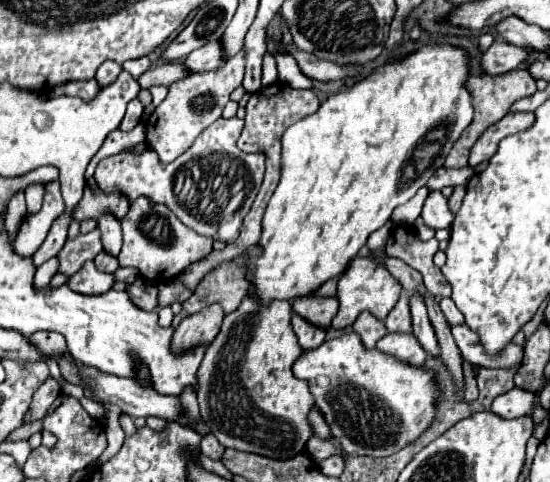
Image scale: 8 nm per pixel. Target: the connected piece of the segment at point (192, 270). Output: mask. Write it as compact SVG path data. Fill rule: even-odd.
M275 82L267 88L261 88L259 92L255 92L249 102L247 102L247 116L245 116L245 128L237 140L237 146L243 150L243 152L261 152L267 156L267 172L265 172L265 180L261 184L261 190L251 206L251 210L247 212L245 220L243 220L243 228L241 228L241 236L233 242L233 244L227 244L223 250L213 250L207 258L187 266L183 270L183 274L179 276L181 282L189 288L189 290L195 290L197 284L203 280L203 276L207 276L213 268L217 268L219 264L227 262L227 260L233 260L233 256L239 256L241 252L245 252L245 248L249 248L251 244L257 244L259 238L261 238L261 222L263 222L263 212L267 208L267 200L271 198L271 192L275 190L275 184L279 182L279 140L283 136L283 132L295 124L297 120L301 120L303 116L315 112L319 108L319 100L315 96L313 90L295 90L291 86L287 86L285 82Z

